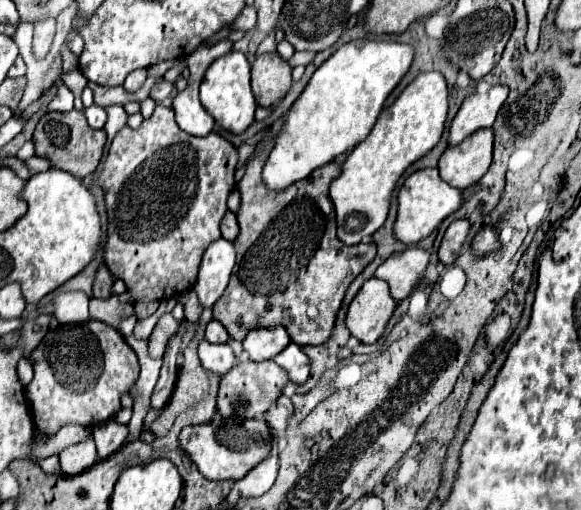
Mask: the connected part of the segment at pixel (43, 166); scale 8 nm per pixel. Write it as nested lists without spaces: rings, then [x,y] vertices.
[[[28,158],[28,160],[24,160],[24,164],[26,164],[26,168],[30,170],[30,174],[34,176],[34,174],[38,174],[38,172],[44,172],[44,170],[50,170],[50,162],[48,160],[42,160],[42,158]]]

